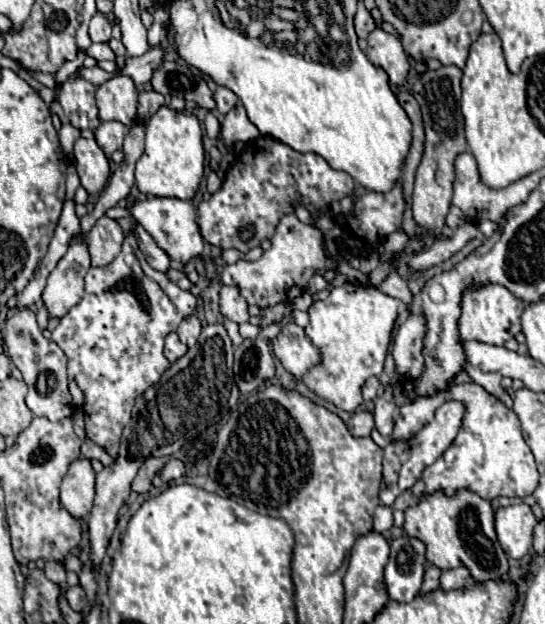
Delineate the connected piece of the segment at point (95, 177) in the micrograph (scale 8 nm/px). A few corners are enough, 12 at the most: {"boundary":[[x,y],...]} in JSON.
{"boundary":[[78,138],[74,158],[82,186],[100,194],[110,162],[94,140]]}

